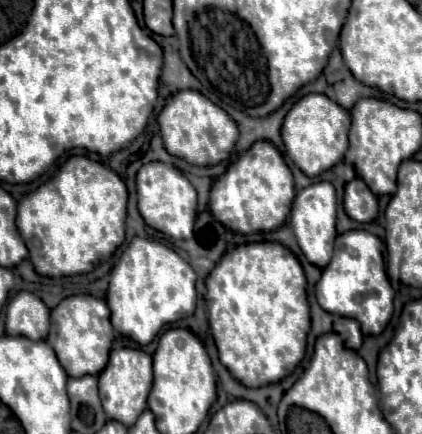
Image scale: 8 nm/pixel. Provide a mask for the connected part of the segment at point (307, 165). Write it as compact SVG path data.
M306 94L286 114L282 124L282 140L292 162L306 176L314 178L320 172L330 170L344 158L344 152L348 150L348 130L350 130L350 114L344 108L340 108L324 94Z

